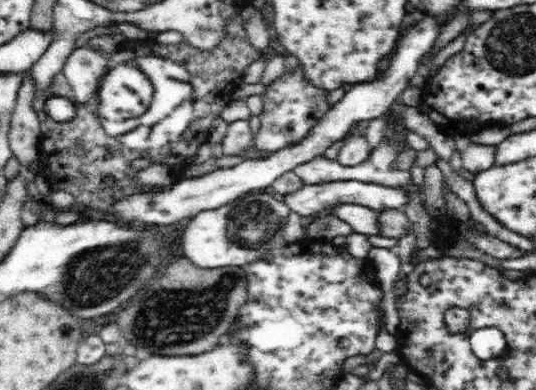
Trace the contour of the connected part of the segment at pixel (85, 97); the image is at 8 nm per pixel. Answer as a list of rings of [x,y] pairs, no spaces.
[[[77,47],[71,53],[62,73],[67,78],[77,103],[87,103],[97,95],[99,83],[107,73],[109,57],[109,53],[91,47]]]

